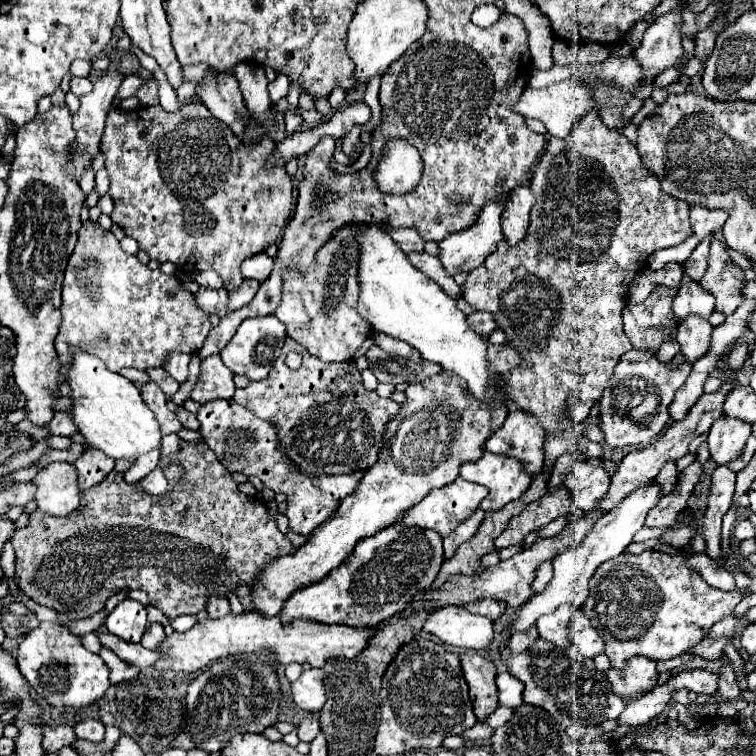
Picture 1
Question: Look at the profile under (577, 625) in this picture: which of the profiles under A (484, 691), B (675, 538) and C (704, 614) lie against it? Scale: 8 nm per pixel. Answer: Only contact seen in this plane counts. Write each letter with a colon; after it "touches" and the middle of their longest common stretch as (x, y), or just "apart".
A: apart
B: apart
C: touches (595, 629)

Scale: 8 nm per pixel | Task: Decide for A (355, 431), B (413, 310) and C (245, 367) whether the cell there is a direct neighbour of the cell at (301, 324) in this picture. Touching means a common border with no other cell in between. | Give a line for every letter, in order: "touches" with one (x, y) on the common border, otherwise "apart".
A: touches (314, 354)
B: touches (358, 281)
C: touches (281, 322)

